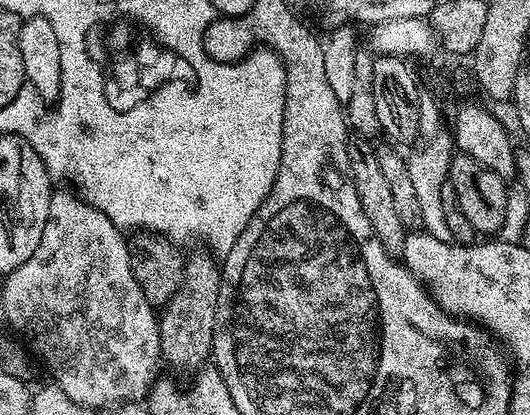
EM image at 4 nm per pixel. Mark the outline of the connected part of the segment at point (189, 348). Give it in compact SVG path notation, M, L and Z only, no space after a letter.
M206 256L189 257L185 261L182 285L160 312L158 329L162 360L170 363L178 372L197 373L211 359L214 350L214 323L218 313L218 291L222 273L219 265L213 264L209 260L211 257Z

